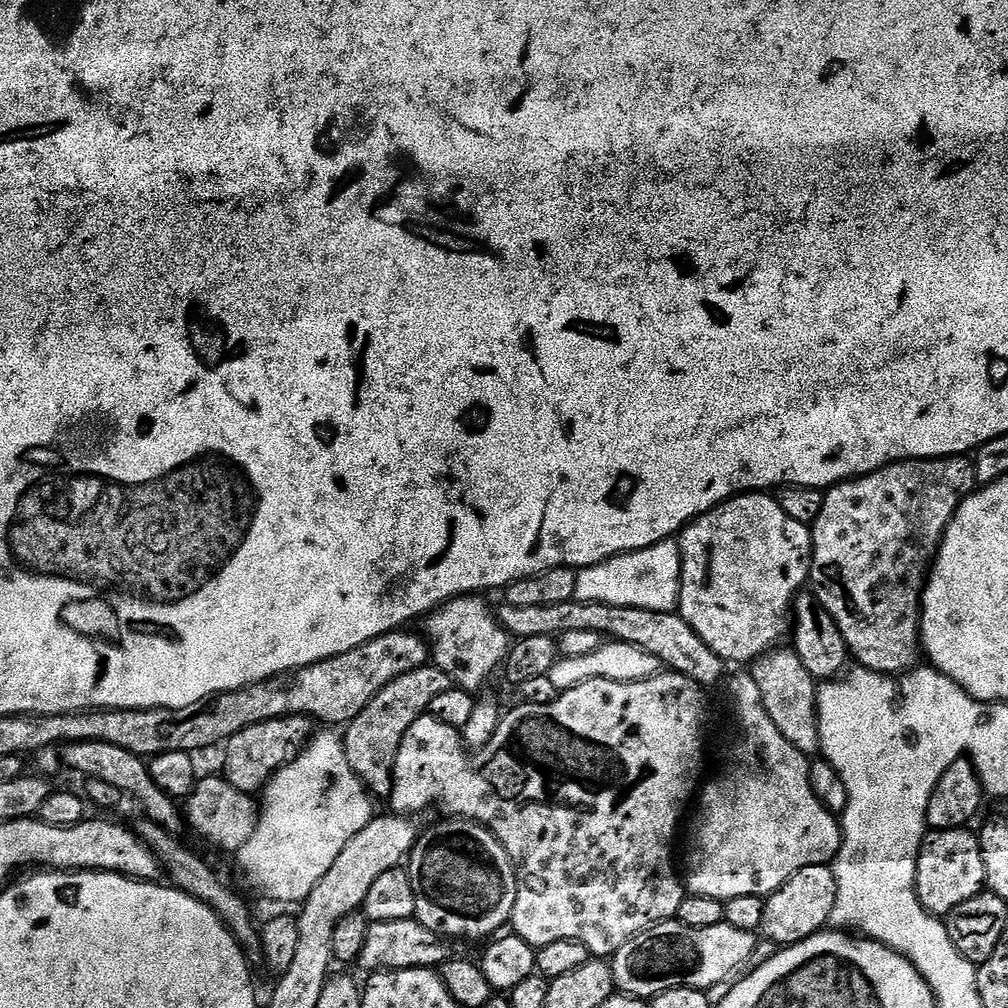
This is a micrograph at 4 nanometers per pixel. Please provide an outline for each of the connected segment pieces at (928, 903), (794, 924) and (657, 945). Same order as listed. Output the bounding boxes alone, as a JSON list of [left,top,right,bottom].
[[916,828,985,917],[760,864,838,946],[610,918,757,998]]

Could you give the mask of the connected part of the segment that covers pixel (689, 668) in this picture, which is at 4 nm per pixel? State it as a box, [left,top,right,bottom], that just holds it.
[498,600,726,690]

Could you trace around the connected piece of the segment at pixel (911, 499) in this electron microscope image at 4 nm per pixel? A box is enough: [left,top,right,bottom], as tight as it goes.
[810,455,976,674]

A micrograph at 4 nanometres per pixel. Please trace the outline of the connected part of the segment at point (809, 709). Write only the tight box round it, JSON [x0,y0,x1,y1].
[750,646,820,758]

